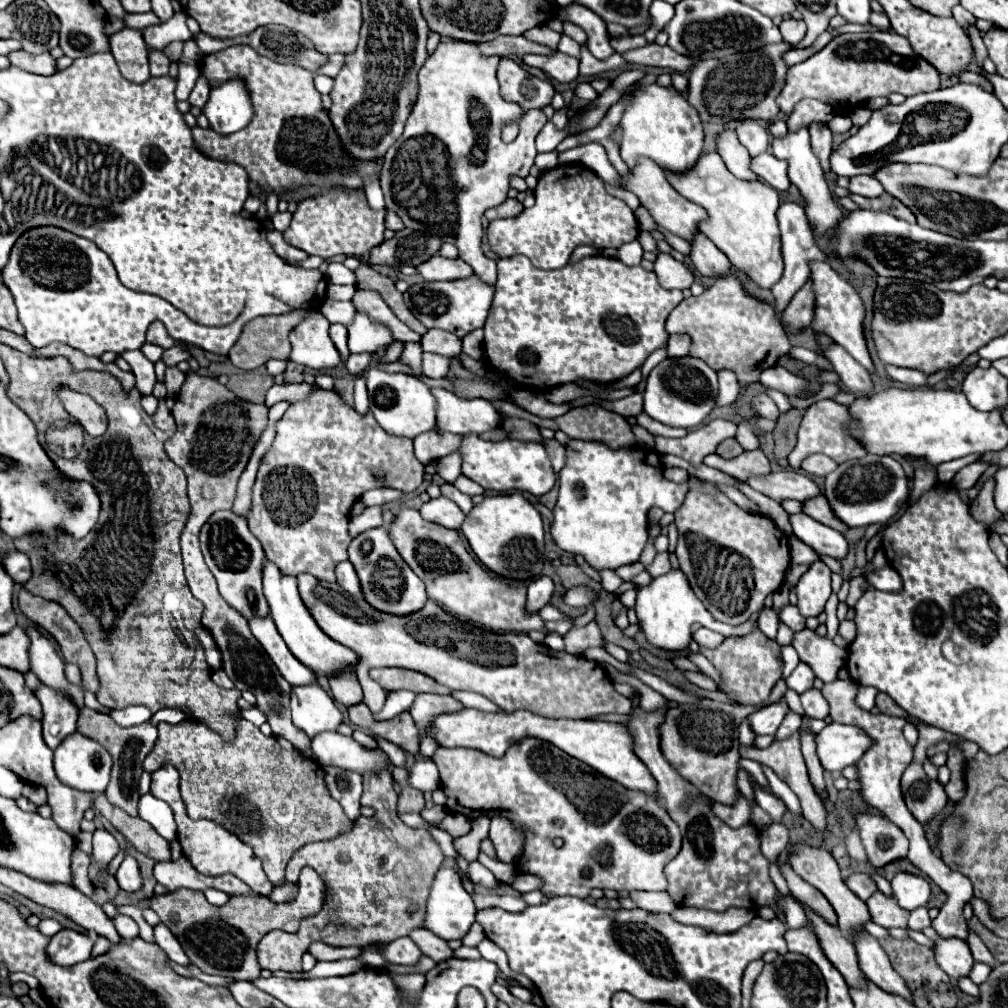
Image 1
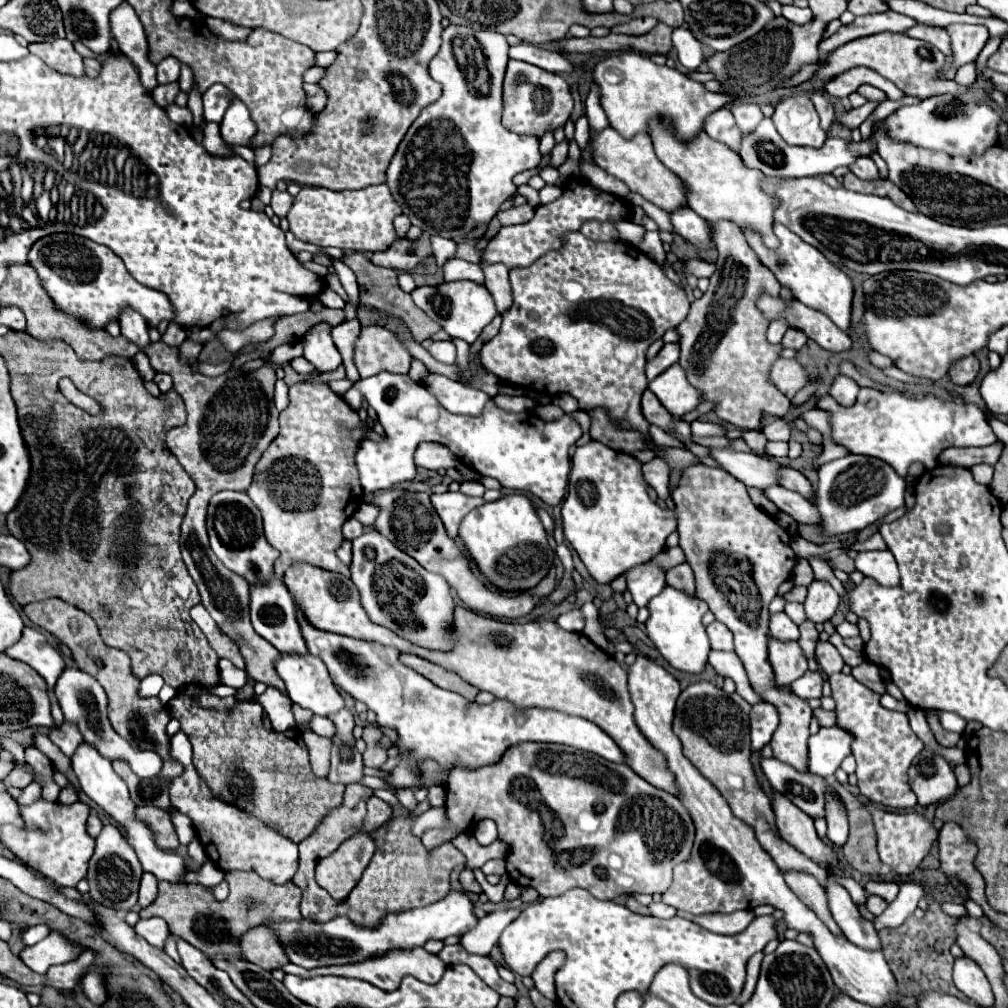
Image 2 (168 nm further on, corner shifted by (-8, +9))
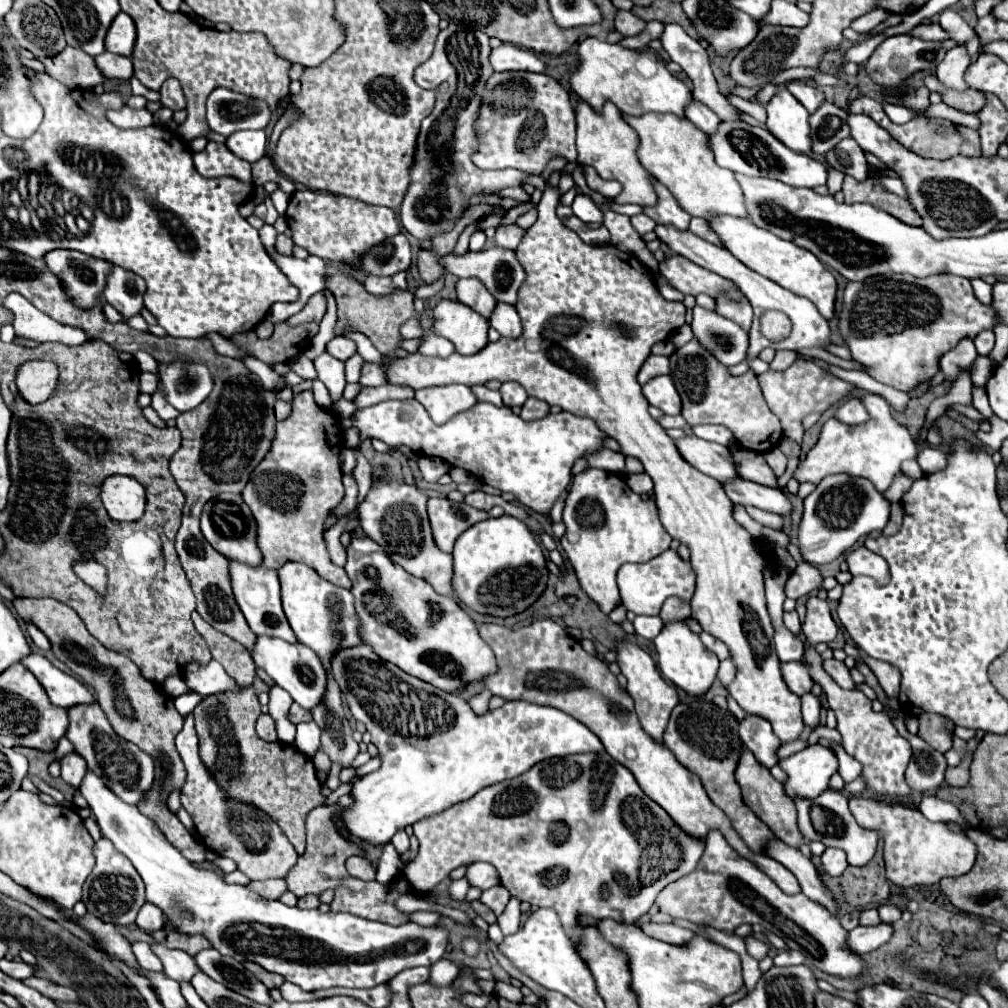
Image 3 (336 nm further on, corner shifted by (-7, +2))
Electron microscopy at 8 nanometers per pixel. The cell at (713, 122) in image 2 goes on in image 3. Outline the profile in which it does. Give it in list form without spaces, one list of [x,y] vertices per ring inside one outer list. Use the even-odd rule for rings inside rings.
[[[691,100],[689,104],[687,104],[687,108],[685,108],[685,118],[687,120],[691,120],[695,126],[699,126],[705,134],[711,134],[711,130],[715,130],[715,126],[719,126],[719,116],[711,110],[711,108],[707,108],[707,106],[703,106],[701,102],[697,102],[697,100]]]

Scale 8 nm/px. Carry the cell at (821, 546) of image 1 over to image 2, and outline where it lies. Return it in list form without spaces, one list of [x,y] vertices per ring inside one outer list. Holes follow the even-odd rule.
[[[782,485],[776,487],[768,487],[764,491],[764,495],[776,503],[776,507],[784,513],[788,513],[794,521],[798,523],[806,523],[806,525],[820,525],[822,517],[820,511],[814,507],[814,503],[810,503],[808,499],[804,499],[802,495],[796,495],[794,491],[788,491]]]

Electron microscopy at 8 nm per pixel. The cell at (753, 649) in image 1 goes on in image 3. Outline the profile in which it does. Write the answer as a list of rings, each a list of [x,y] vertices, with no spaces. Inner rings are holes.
[[[785,662],[781,664],[781,672],[783,672],[783,680],[789,686],[789,690],[797,696],[803,696],[807,692],[811,692],[813,688],[813,680],[807,674],[807,668],[801,662]]]

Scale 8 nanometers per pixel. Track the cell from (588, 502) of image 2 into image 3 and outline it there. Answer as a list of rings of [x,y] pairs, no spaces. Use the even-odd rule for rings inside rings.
[[[589,468],[587,472],[573,476],[573,486],[563,508],[563,522],[567,524],[567,532],[561,538],[561,546],[583,592],[603,614],[609,614],[621,604],[615,582],[619,566],[625,562],[647,562],[663,554],[673,540],[661,526],[653,500],[643,500],[625,484],[623,478],[619,480],[617,474],[597,468]]]

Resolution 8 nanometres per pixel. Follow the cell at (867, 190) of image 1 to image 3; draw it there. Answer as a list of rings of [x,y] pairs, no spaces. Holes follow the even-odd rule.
[[[853,138],[841,140],[833,150],[825,154],[827,162],[841,170],[847,176],[853,176],[857,180],[869,178],[869,164],[865,158],[865,152],[859,148],[859,144]]]

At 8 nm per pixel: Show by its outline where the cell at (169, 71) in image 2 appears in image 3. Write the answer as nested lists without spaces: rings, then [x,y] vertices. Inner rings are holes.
[[[175,78],[165,80],[159,92],[161,92],[161,104],[165,108],[171,108],[173,112],[185,108],[185,96],[183,96],[183,90]]]

